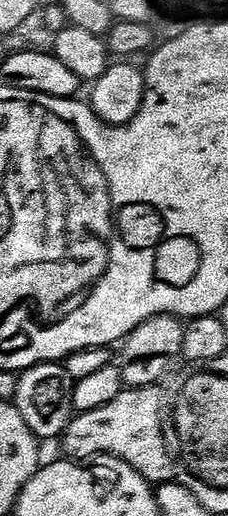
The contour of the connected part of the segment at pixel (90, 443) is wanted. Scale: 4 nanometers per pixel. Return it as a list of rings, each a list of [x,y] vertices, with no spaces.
[[[159,385],[124,388],[123,392],[113,399],[113,403],[105,403],[105,407],[97,407],[97,411],[85,411],[72,416],[61,444],[68,458],[83,463],[88,459],[101,456],[120,457],[129,467],[133,467],[152,487],[167,485],[175,480],[175,468],[171,458],[171,450],[165,447],[163,434],[163,414],[165,412],[165,393]]]

